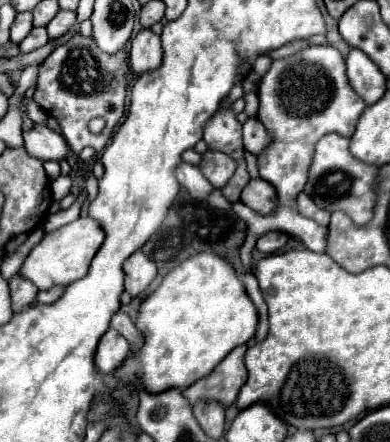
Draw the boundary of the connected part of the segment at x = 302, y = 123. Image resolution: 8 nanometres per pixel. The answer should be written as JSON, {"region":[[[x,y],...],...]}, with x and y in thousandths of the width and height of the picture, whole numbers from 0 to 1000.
{"region":[[[790,104],[738,131],[697,136],[687,163],[672,172],[667,199],[662,199],[667,244],[662,244],[662,271],[682,285],[682,294],[703,308],[703,321],[687,330],[687,339],[662,357],[667,398],[687,407],[713,430],[713,475],[703,489],[667,489],[646,480],[636,466],[615,452],[597,459],[600,480],[636,507],[636,538],[621,557],[621,584],[631,602],[646,593],[646,561],[656,543],[692,525],[692,520],[723,520],[759,538],[769,538],[790,566],[836,570],[836,538],[841,516],[826,516],[805,498],[790,498],[769,489],[759,466],[759,443],[774,434],[785,407],[790,407],[790,380],[795,362],[805,353],[805,321],[846,299],[877,303],[897,312],[913,294],[918,267],[933,253],[938,235],[933,226],[897,199],[892,172],[887,172],[887,145],[872,118],[856,104]]]}

